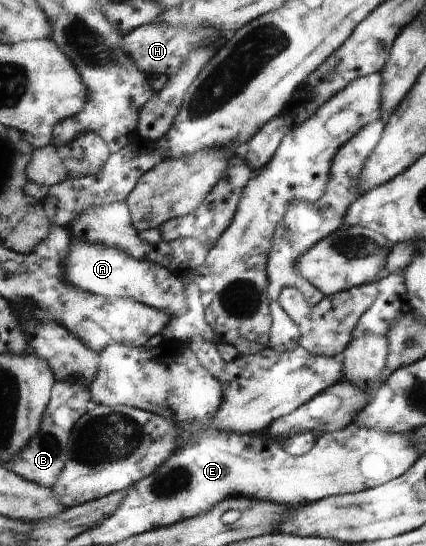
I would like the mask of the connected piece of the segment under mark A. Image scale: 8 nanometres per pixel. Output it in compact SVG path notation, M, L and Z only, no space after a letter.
M72 237L72 253L68 253L68 283L82 289L84 293L102 297L130 298L144 305L152 305L156 309L168 309L168 313L172 315L180 315L184 311L184 277L176 279L166 267L130 259L130 255L116 251L116 247L92 243L80 237L78 243L76 237Z

